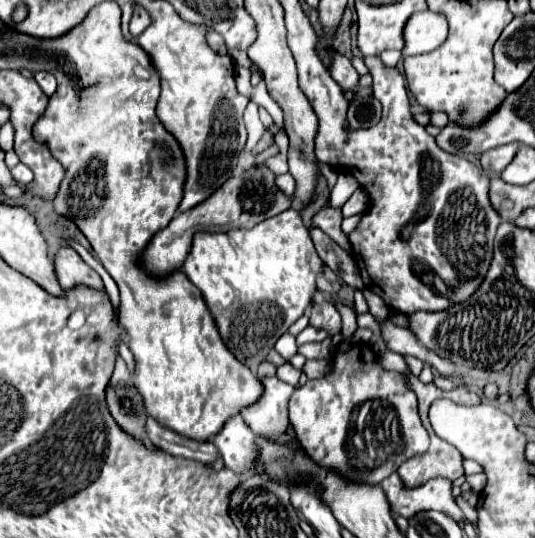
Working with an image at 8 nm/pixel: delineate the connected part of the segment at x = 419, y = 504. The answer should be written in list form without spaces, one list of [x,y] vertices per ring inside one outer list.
[[[395,472],[385,478],[381,486],[391,504],[393,514],[403,514],[404,518],[409,519],[423,510],[441,510],[453,516],[457,522],[463,520],[463,512],[459,510],[451,494],[453,482],[449,482],[447,478],[431,478],[429,482],[409,490],[405,484],[401,484],[399,474]]]

